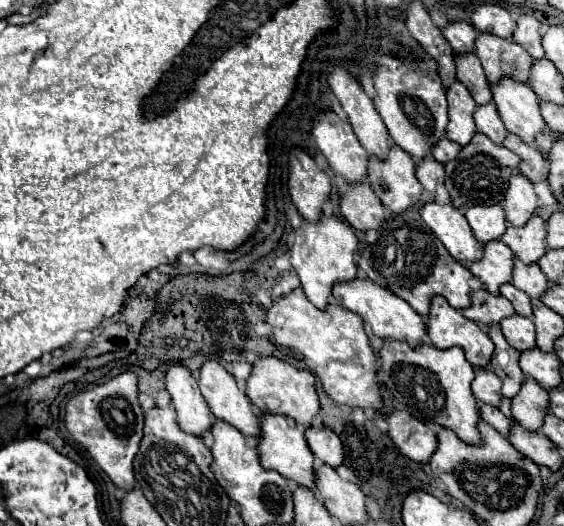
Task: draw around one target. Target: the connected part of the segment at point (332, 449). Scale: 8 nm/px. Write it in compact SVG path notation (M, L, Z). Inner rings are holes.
M312 426L306 428L308 448L316 458L320 458L328 466L338 466L344 460L342 442L328 426Z

